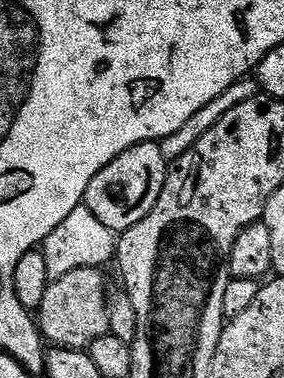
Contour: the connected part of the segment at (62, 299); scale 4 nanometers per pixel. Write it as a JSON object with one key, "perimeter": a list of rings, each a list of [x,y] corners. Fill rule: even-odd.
{"perimeter":[[[80,269],[79,271],[71,271],[71,275],[63,275],[63,279],[58,281],[50,281],[43,296],[42,305],[35,310],[35,320],[37,328],[41,330],[41,336],[50,346],[60,347],[63,349],[88,350],[89,344],[95,339],[106,336],[109,333],[109,302],[110,298],[105,297],[105,277],[101,269]]]}

